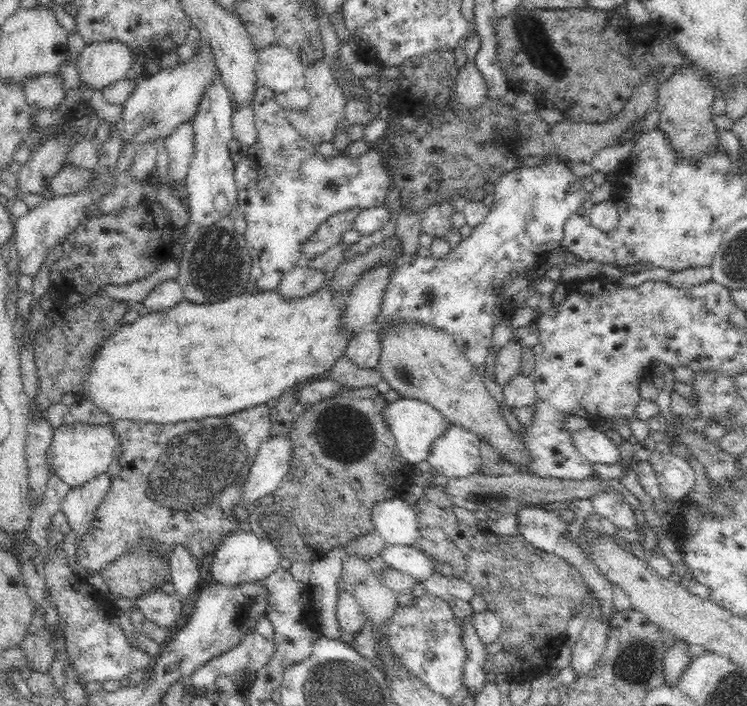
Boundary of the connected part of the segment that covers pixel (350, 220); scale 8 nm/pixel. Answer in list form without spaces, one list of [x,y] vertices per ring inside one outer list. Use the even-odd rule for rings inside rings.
[[[354,206],[354,208],[346,208],[342,212],[336,212],[320,224],[320,228],[316,230],[315,235],[308,239],[302,247],[302,259],[308,260],[320,256],[334,245],[340,244],[342,235],[354,228],[356,217],[364,208]]]

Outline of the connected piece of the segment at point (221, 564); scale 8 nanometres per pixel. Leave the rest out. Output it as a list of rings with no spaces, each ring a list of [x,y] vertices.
[[[251,530],[227,535],[224,542],[211,554],[212,579],[220,584],[242,584],[248,580],[264,580],[278,570],[282,556],[270,541],[256,536]]]

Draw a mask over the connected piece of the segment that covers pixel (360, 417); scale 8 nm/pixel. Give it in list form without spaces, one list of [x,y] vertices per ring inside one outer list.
[[[374,387],[366,388],[346,388],[342,389],[336,396],[321,400],[320,402],[311,404],[301,414],[295,417],[295,422],[290,430],[290,441],[292,441],[292,449],[294,449],[294,460],[290,462],[290,472],[282,479],[281,486],[273,493],[274,503],[282,506],[288,511],[295,520],[301,537],[306,541],[306,544],[318,555],[325,555],[334,547],[343,546],[348,541],[356,539],[359,535],[372,533],[375,530],[371,514],[376,504],[384,501],[398,498],[404,494],[404,490],[410,484],[410,476],[412,476],[412,466],[400,455],[392,432],[389,432],[389,427],[385,424],[382,417],[382,408],[386,406],[386,401]]]

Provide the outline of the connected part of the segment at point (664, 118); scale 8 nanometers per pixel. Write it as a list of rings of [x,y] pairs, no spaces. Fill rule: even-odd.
[[[678,66],[672,72],[672,76],[659,86],[655,98],[655,108],[660,110],[660,121],[657,128],[660,129],[671,147],[680,156],[695,158],[698,160],[702,154],[712,152],[718,146],[716,127],[712,123],[712,110],[710,105],[714,102],[715,90],[701,90],[705,85],[690,66]]]

